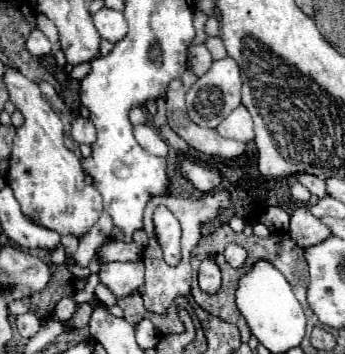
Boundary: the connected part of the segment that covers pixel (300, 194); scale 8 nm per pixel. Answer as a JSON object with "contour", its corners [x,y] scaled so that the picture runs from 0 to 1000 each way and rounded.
{"contour":[[[843,508],[838,537],[843,537],[843,554],[849,554],[855,565],[878,571],[878,576],[890,576],[890,571],[896,571],[896,559],[901,559],[901,542],[896,542],[872,514],[861,514],[861,508]]]}

